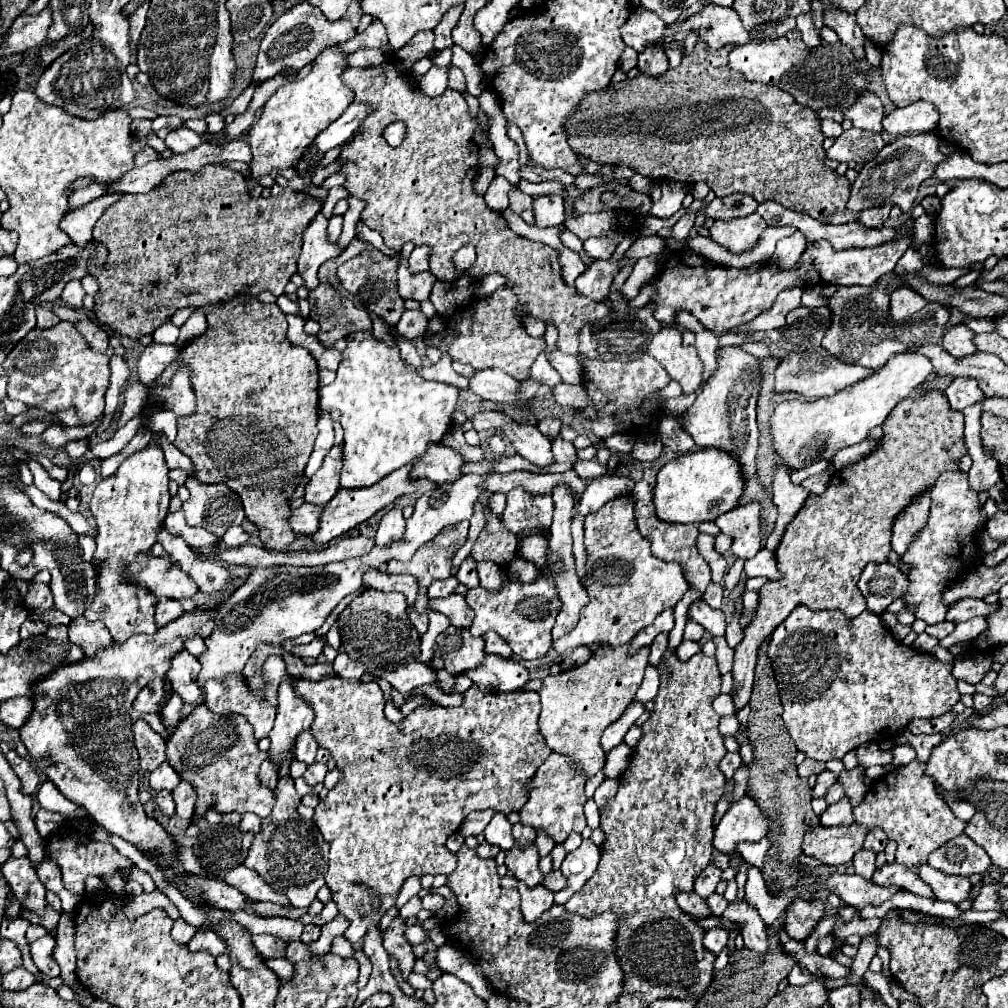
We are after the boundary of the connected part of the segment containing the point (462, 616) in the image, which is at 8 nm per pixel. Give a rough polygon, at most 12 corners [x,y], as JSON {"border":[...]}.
{"border":[[464,595],[430,599],[428,609],[446,615],[454,627],[470,627],[472,609]]}

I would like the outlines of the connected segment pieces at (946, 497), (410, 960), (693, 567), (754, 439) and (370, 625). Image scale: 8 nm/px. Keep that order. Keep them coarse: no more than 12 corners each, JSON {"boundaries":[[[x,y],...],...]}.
{"boundaries":[[[966,473],[932,487],[930,517],[900,557],[916,619],[946,619],[942,593],[976,567],[988,515]],[[398,915],[384,933],[384,949],[396,955],[406,979],[416,957]],[[646,481],[634,485],[636,523],[660,559],[678,561],[700,593],[710,567],[696,549],[698,527],[656,517]],[[720,347],[716,371],[682,427],[698,447],[744,467],[740,505],[760,503],[772,533],[776,505],[756,479],[758,357]],[[366,589],[340,615],[342,649],[394,671],[420,653],[404,593]]]}

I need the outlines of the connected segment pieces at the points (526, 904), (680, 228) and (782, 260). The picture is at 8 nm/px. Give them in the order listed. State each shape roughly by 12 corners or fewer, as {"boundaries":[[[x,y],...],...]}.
{"boundaries":[[[518,881],[522,913],[536,921],[554,905],[554,893],[542,883]],[[686,213],[674,225],[674,237],[686,239],[694,229],[696,215]],[[800,231],[780,239],[772,255],[780,267],[794,267],[804,249]]]}

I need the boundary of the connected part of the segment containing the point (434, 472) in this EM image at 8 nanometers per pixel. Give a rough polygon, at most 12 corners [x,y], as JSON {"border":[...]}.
{"border":[[432,445],[416,459],[416,477],[454,483],[468,461]]}

